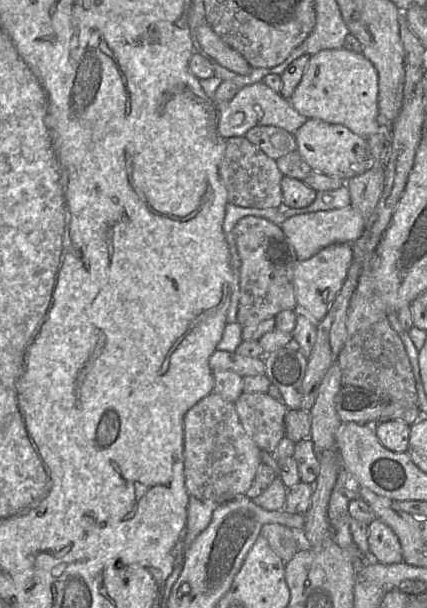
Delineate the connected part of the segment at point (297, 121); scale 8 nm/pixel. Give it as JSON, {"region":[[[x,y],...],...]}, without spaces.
{"region":[[[262,82],[239,88],[230,101],[216,105],[216,109],[218,112],[217,132],[223,139],[245,136],[248,130],[256,126],[276,126],[293,135],[308,119],[299,114],[288,99]]]}

